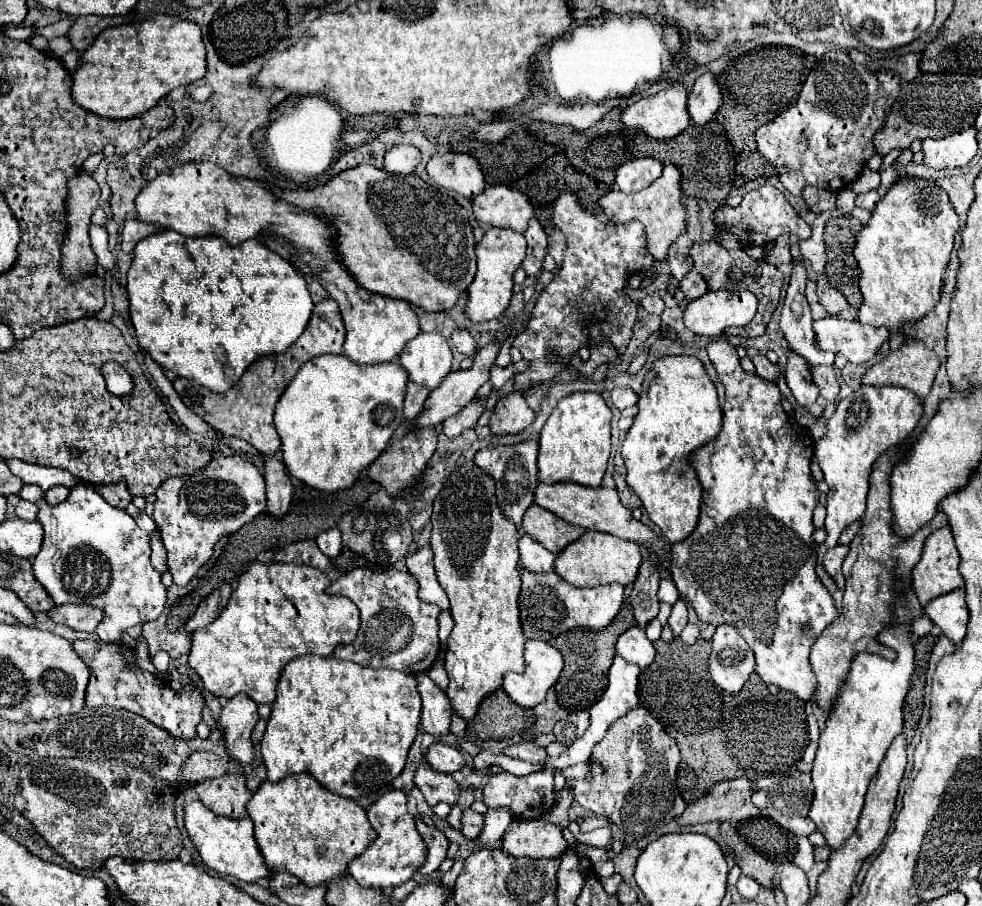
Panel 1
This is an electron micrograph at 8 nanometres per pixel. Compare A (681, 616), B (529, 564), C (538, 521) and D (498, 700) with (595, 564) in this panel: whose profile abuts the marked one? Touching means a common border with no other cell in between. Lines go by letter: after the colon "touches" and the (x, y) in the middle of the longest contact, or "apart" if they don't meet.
A: apart
B: touches (553, 562)
C: touches (570, 543)
D: apart

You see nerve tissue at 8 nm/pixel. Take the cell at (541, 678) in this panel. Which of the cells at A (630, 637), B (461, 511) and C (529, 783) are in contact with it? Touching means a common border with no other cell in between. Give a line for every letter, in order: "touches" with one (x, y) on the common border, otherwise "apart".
A: apart
B: touches (514, 671)
C: apart

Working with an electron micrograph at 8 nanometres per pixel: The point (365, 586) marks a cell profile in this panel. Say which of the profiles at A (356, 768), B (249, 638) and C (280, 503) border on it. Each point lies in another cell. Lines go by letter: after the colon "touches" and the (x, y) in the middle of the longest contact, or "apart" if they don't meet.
A: touches (372, 667)
B: touches (357, 609)
C: apart

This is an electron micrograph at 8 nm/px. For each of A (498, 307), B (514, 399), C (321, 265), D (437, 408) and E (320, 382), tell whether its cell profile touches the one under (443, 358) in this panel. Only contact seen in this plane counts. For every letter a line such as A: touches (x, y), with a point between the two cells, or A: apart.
A: apart
B: apart
C: touches (406, 344)
D: touches (440, 383)
E: touches (403, 369)

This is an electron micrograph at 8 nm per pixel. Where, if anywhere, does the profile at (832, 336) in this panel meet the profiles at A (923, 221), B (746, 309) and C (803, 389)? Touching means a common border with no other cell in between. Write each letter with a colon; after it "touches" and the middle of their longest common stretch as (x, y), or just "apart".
A: touches (874, 325)
B: apart
C: apart

